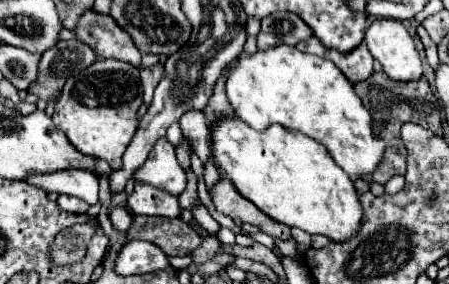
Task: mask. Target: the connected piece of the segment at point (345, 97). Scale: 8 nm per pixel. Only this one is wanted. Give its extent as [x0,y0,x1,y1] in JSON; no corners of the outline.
[227,45,385,179]

